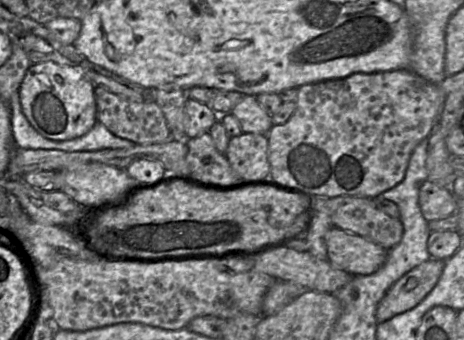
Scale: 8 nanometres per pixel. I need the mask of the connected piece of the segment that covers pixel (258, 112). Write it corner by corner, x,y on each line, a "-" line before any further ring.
244,95
231,113
238,119
245,133
267,134
273,126
271,115
253,95

